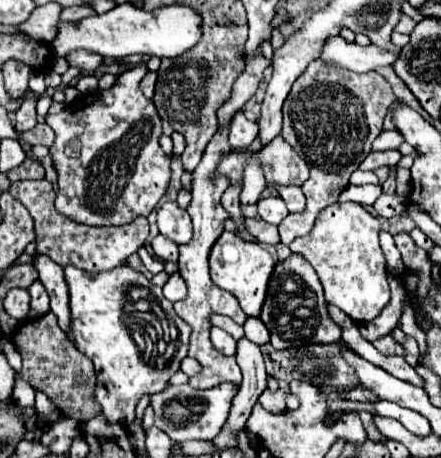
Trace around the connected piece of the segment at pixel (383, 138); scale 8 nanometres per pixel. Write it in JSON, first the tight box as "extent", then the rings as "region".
{"extent":[373,131,403,151],"region":[[[383,131],[375,141],[373,141],[373,151],[387,151],[387,149],[397,149],[403,143],[403,137],[399,131]]]}

